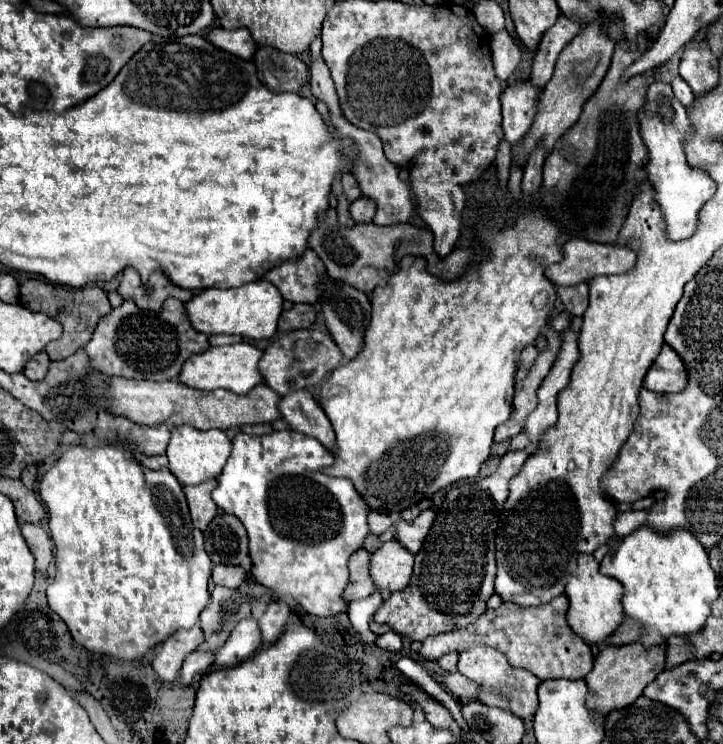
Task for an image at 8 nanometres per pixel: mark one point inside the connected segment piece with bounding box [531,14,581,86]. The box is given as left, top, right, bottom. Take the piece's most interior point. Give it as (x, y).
(561, 33)

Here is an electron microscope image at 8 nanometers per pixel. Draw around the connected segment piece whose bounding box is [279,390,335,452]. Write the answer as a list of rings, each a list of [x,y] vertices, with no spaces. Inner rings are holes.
[[[295,390],[287,396],[283,396],[279,402],[279,410],[281,410],[285,422],[293,430],[317,438],[327,450],[333,452],[333,446],[335,446],[333,426],[331,426],[329,418],[325,416],[323,408],[311,396],[311,392]]]

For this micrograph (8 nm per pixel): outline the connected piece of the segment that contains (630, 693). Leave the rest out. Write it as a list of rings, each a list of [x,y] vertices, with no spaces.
[[[637,642],[625,644],[621,648],[601,648],[595,658],[593,670],[585,678],[589,690],[593,692],[587,704],[589,708],[597,708],[605,716],[615,708],[625,708],[633,704],[643,694],[643,688],[649,682],[653,682],[657,674],[663,670],[665,670],[665,644],[661,644],[661,648],[649,648],[649,652],[645,652],[645,648],[641,648],[641,644]]]

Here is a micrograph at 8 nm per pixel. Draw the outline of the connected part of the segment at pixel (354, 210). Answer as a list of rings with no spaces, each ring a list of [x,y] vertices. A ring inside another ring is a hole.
[[[359,196],[357,200],[353,200],[351,204],[351,216],[355,222],[359,224],[367,224],[373,220],[375,216],[375,202],[371,198],[365,198],[365,196]]]

